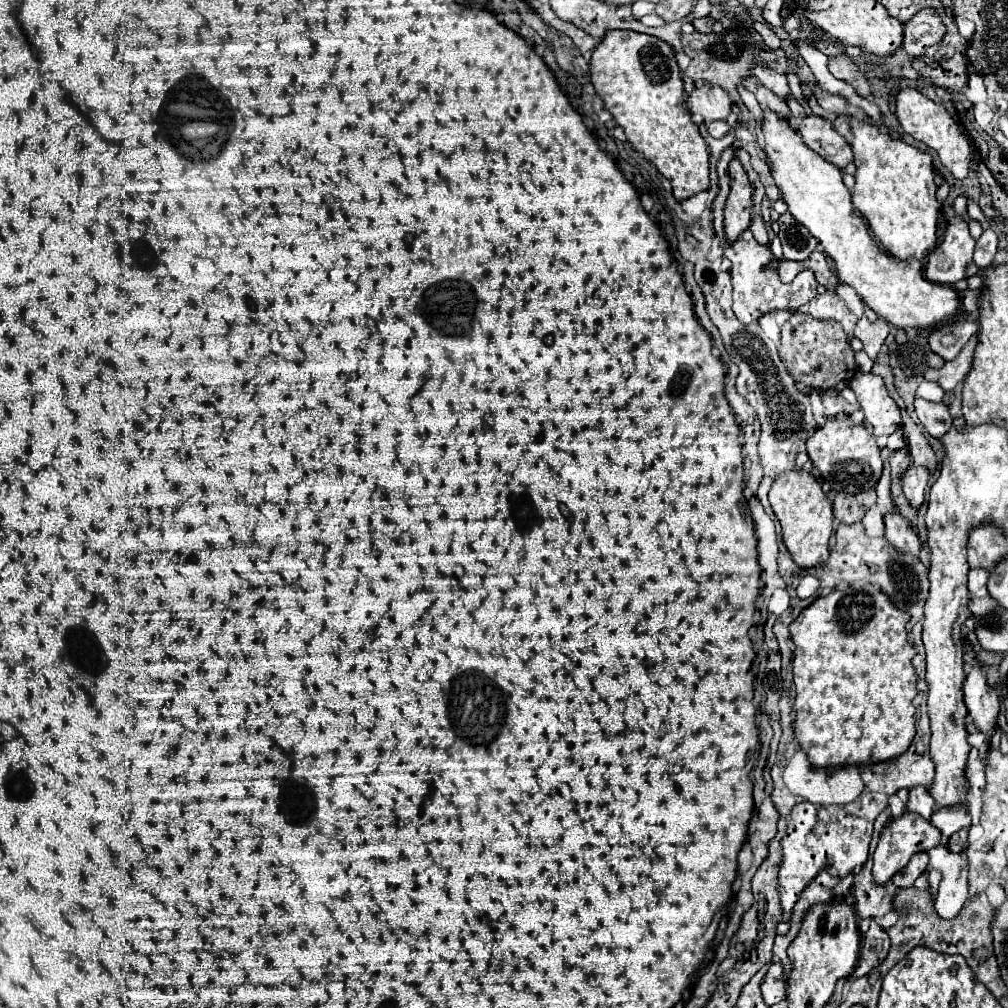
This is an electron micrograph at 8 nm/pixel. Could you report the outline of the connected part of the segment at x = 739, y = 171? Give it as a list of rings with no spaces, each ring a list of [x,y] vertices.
[[[733,159],[729,165],[729,177],[731,177],[731,193],[725,207],[725,239],[727,243],[735,243],[743,231],[749,229],[751,223],[751,197],[753,197],[753,185],[747,179],[745,169],[741,167],[739,159]]]

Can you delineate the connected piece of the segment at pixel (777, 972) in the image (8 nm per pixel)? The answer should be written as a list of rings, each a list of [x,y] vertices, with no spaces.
[[[771,963],[763,983],[761,983],[761,991],[763,991],[763,999],[765,1003],[771,1007],[777,1001],[785,999],[785,981],[783,981],[783,967],[781,963]]]

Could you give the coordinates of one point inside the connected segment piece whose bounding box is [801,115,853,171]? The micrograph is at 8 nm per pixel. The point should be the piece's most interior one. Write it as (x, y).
(818, 133)

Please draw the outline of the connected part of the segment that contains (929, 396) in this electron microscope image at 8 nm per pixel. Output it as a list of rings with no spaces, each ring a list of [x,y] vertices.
[[[923,381],[917,389],[917,397],[923,397],[927,401],[941,401],[943,395],[945,391],[937,383],[931,383],[931,381]]]

